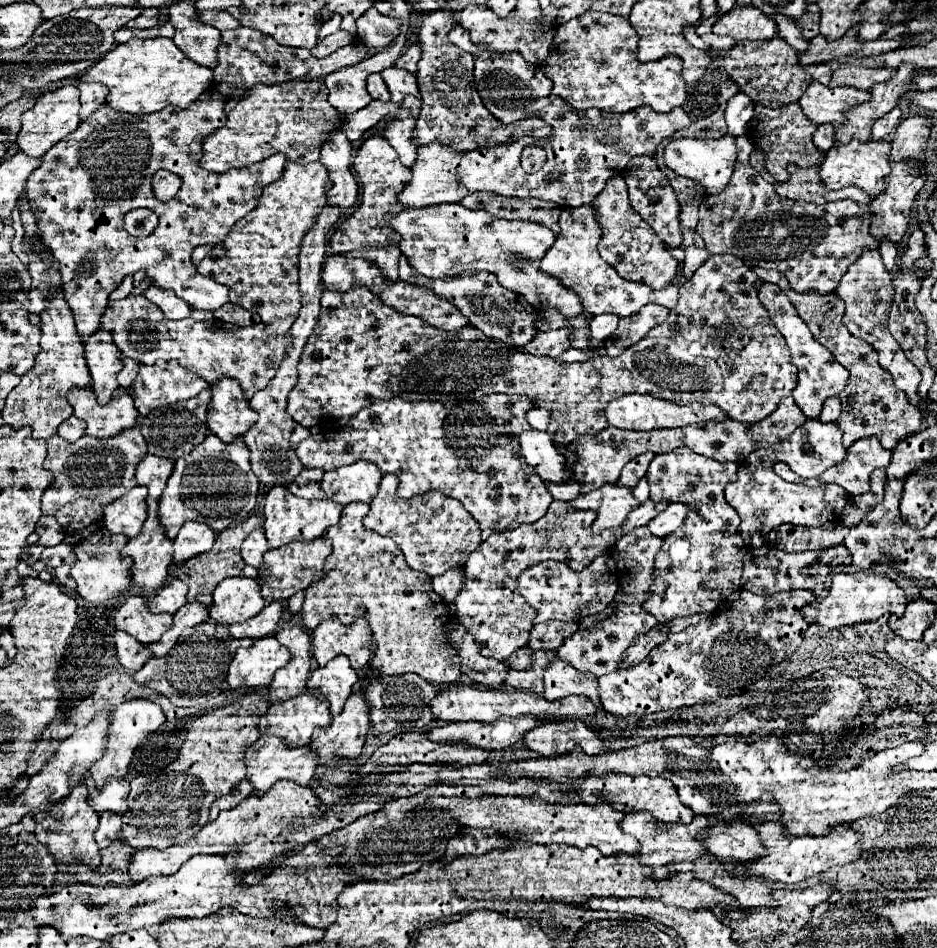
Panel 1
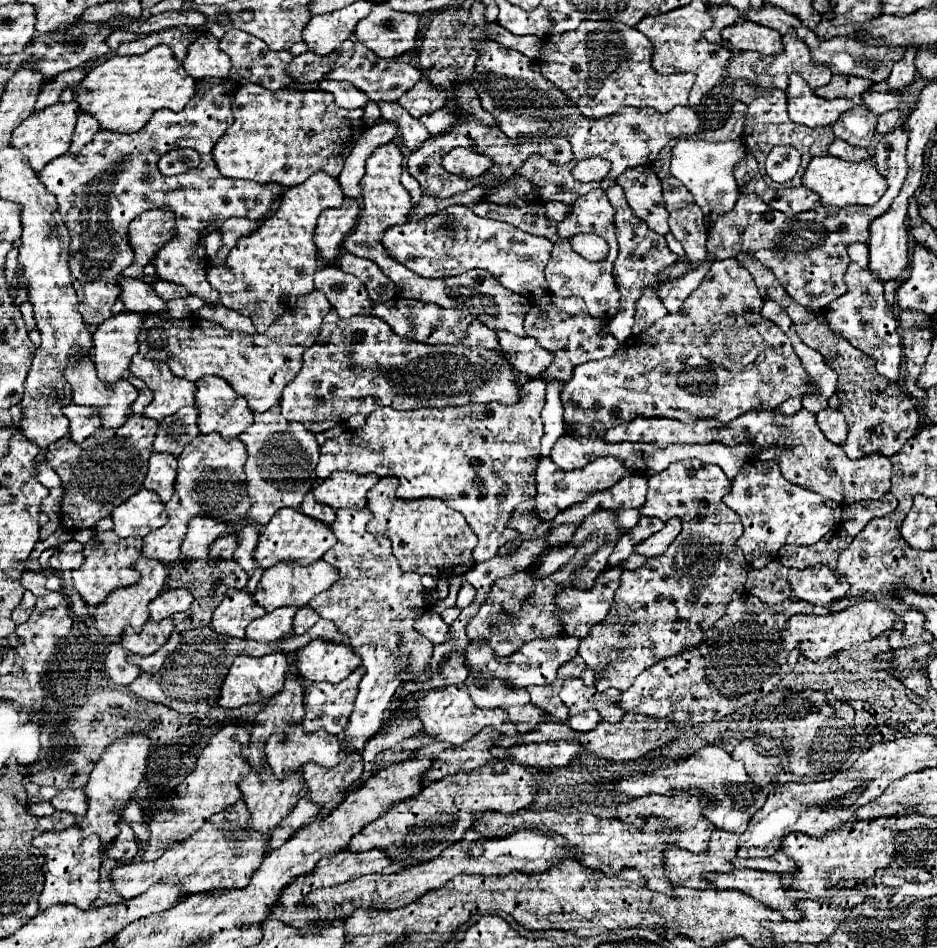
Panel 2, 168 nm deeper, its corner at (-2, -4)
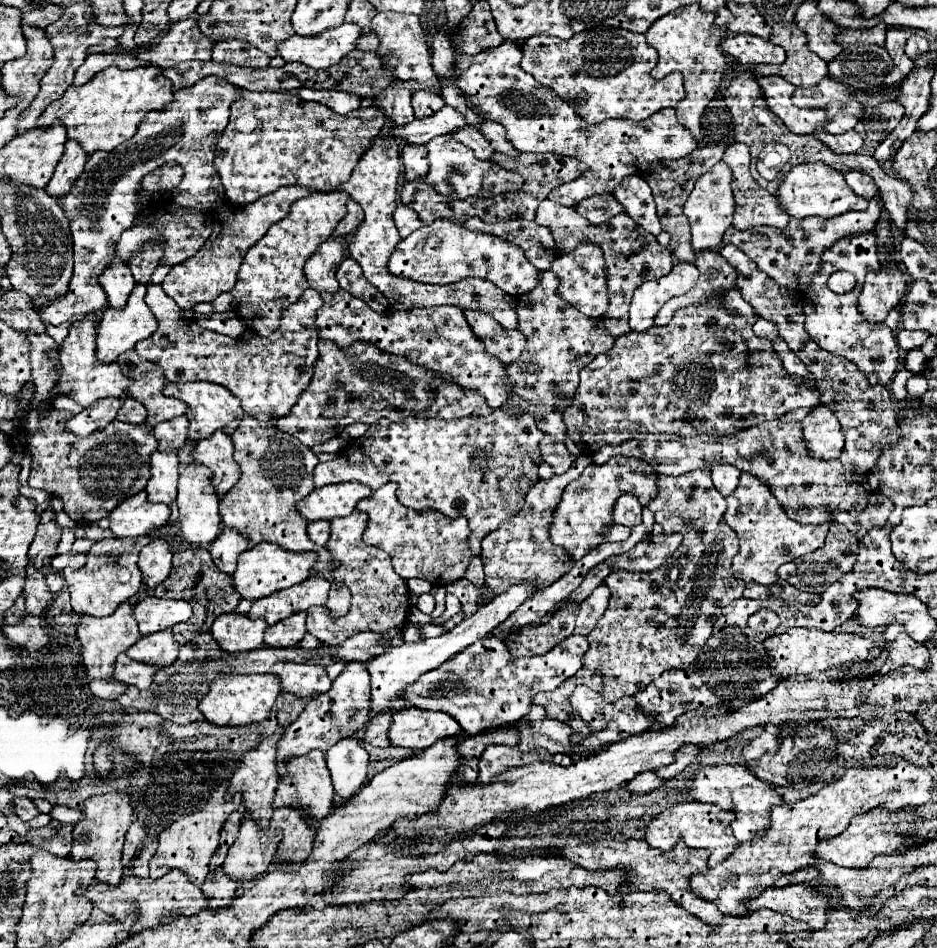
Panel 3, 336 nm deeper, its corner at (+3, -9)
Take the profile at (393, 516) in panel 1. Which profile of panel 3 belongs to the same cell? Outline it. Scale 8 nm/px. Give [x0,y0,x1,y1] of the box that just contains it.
[356,482,470,586]

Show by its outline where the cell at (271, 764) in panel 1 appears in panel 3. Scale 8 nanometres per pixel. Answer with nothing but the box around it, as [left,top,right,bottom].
[222,816,280,882]

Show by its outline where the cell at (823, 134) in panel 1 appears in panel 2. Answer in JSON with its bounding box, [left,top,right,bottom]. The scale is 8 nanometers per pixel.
[829,139,869,161]

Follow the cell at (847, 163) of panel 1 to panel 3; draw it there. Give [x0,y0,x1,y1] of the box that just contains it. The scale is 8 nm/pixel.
[778,162,868,218]

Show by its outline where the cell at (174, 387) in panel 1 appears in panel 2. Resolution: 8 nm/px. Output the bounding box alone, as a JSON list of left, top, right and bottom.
[129,355,195,421]

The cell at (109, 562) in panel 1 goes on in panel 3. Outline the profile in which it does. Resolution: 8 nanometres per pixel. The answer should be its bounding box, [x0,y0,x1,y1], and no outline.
[64,538,152,616]

